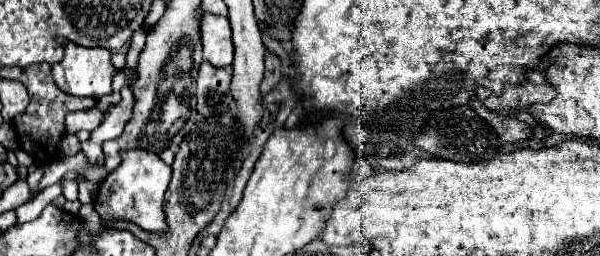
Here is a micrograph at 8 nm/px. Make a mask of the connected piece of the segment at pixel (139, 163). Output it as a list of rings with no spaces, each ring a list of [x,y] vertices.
[[[124,150],[120,152],[120,156],[122,156],[120,166],[112,170],[98,186],[98,196],[94,202],[96,212],[106,224],[114,220],[126,220],[138,224],[142,230],[164,234],[168,226],[162,210],[162,200],[171,180],[171,166],[166,166],[158,154],[146,150]]]

